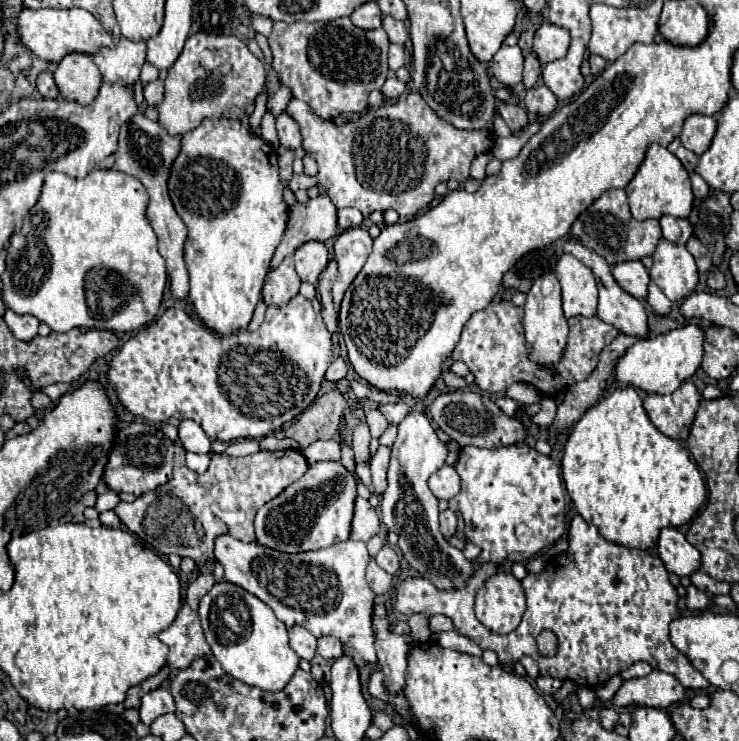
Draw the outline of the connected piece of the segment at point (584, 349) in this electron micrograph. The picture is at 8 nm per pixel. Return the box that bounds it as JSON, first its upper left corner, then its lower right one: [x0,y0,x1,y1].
[443,300,619,398]

